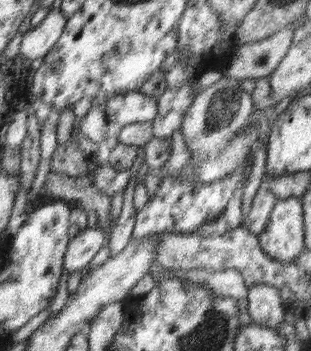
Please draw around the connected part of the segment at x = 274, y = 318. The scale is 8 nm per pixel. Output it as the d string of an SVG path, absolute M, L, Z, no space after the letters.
M255 285L247 291L247 312L252 321L277 329L286 320L280 292L269 285Z

